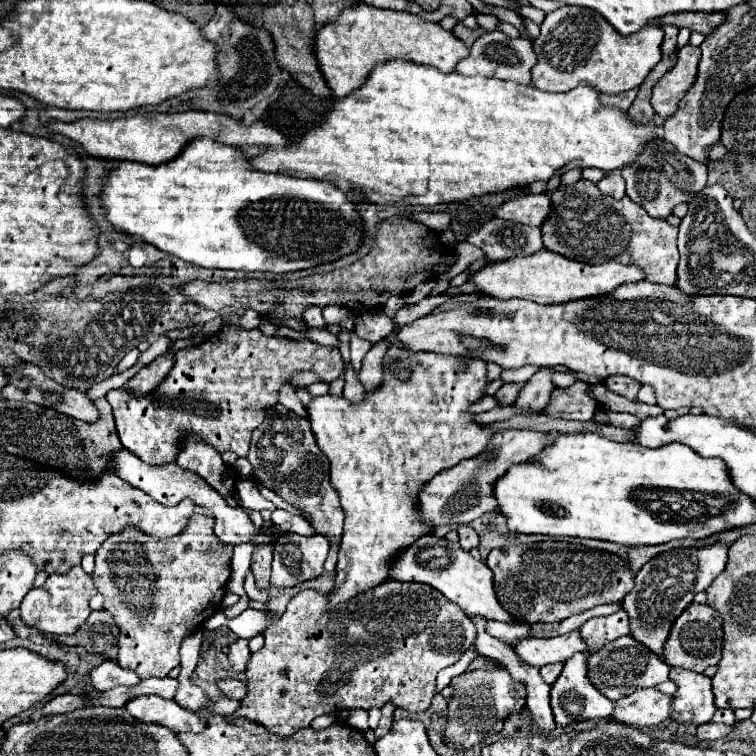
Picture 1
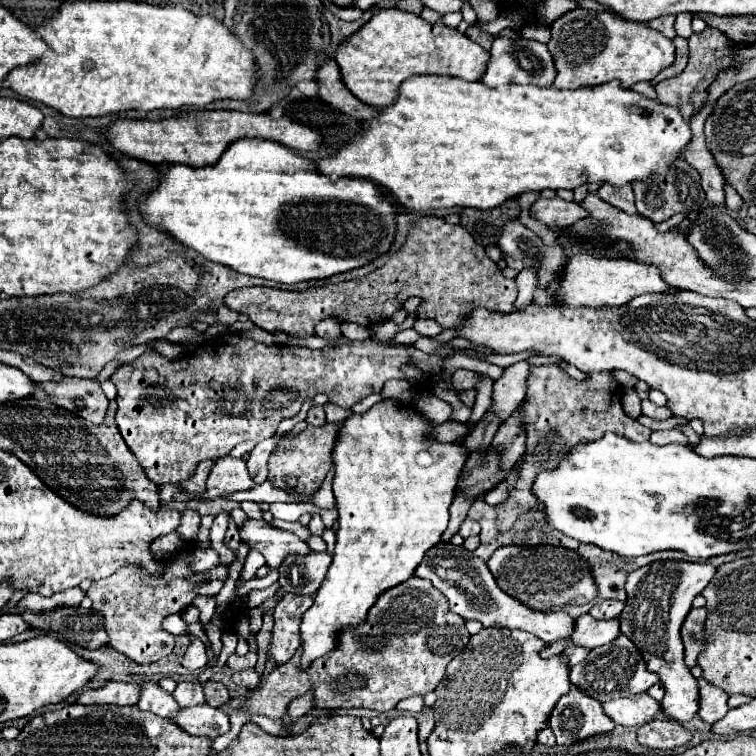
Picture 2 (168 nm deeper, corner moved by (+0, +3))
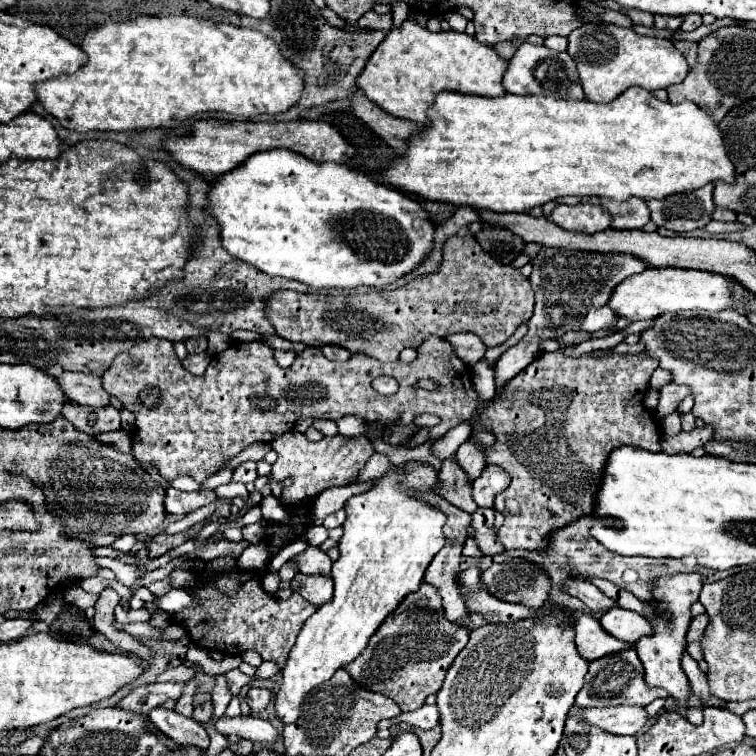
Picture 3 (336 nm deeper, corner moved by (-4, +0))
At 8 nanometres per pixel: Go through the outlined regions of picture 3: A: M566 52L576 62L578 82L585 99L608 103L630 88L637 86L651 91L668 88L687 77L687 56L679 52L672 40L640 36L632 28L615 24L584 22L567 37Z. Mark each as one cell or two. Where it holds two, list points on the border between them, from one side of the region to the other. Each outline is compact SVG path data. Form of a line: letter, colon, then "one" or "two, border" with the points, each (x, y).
A: one

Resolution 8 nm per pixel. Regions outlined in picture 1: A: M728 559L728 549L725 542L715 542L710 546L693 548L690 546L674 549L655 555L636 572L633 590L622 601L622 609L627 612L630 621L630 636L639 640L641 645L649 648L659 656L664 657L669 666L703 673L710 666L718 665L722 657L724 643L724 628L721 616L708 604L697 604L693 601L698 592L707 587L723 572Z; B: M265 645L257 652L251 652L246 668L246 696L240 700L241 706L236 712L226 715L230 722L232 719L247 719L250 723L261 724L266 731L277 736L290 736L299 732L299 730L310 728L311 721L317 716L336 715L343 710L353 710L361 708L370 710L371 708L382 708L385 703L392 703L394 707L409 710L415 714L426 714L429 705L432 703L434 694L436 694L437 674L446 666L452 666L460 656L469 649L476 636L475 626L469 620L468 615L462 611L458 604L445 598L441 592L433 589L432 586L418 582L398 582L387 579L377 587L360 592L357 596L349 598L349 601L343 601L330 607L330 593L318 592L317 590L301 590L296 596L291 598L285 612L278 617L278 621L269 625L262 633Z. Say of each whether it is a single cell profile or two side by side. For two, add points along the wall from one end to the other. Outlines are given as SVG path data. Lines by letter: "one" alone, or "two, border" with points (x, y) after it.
A: two, border (693, 602), (671, 623), (668, 636), (662, 646), (662, 655)
B: one

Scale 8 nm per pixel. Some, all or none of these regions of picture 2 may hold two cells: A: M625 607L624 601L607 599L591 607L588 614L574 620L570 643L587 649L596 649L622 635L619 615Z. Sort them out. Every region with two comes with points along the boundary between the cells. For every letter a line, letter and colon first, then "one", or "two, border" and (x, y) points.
A: two, border (588, 614), (595, 618), (617, 618)

